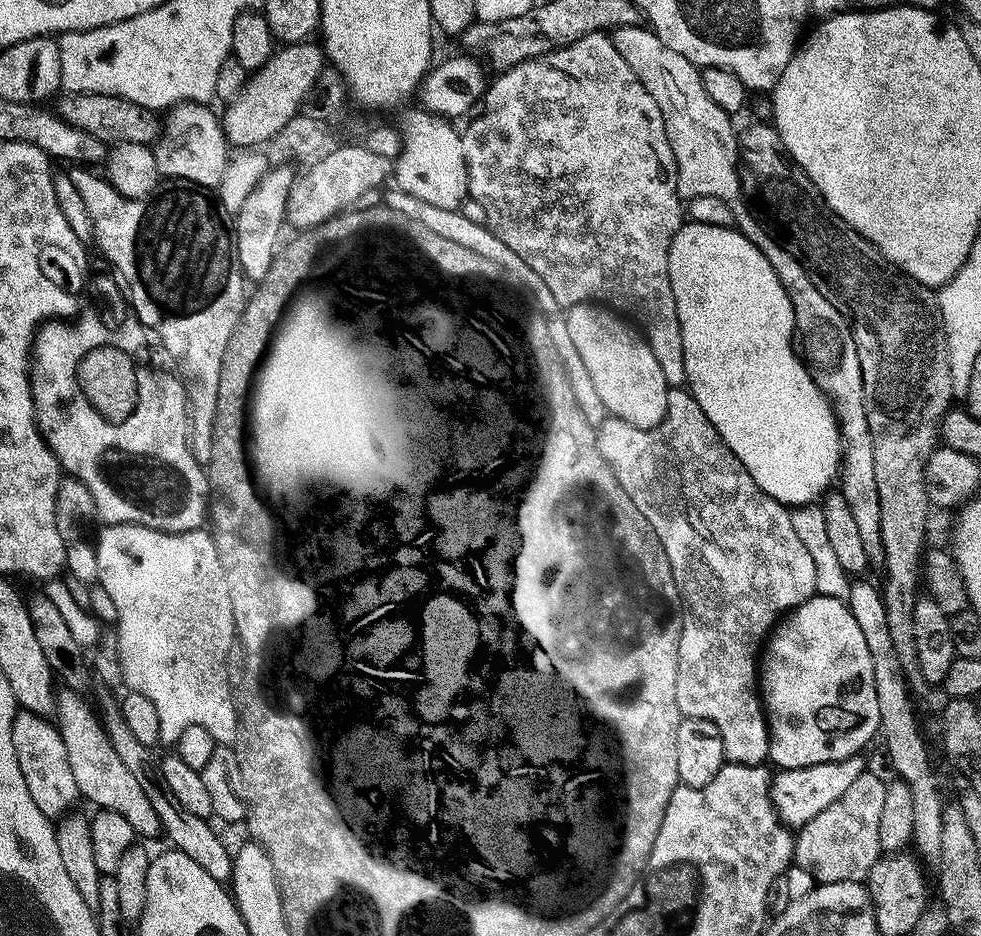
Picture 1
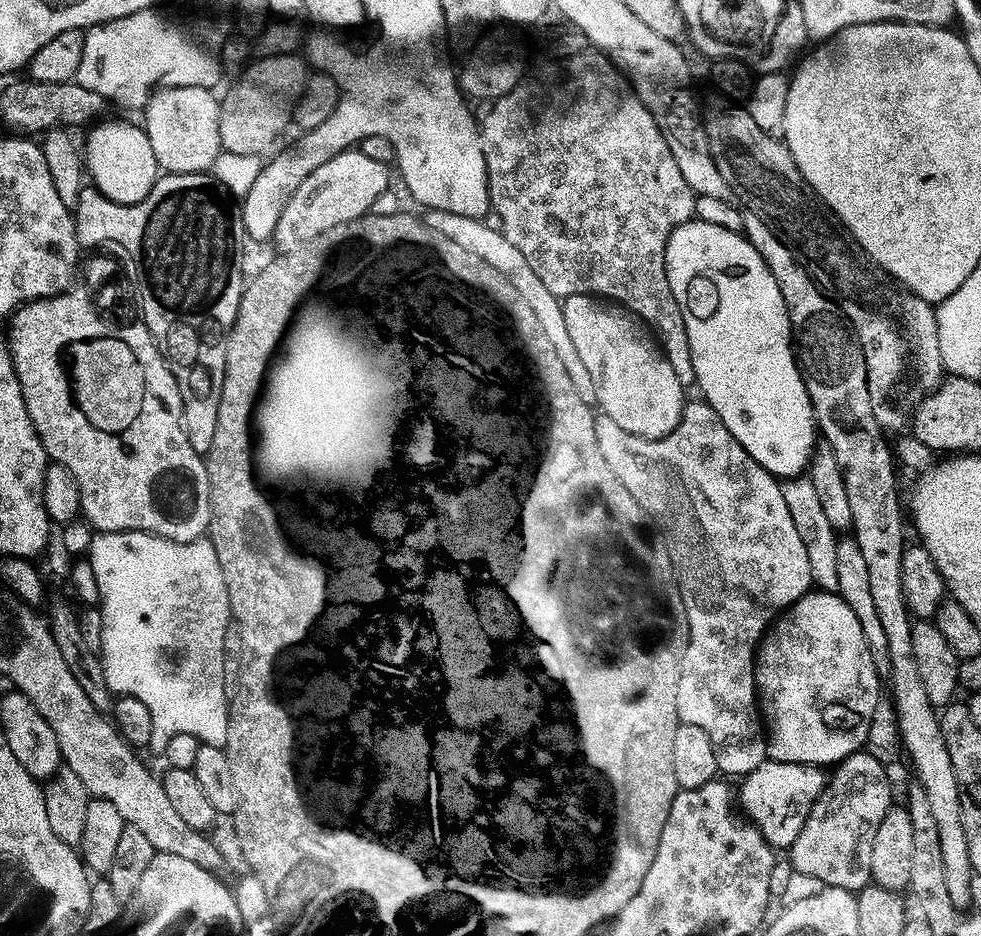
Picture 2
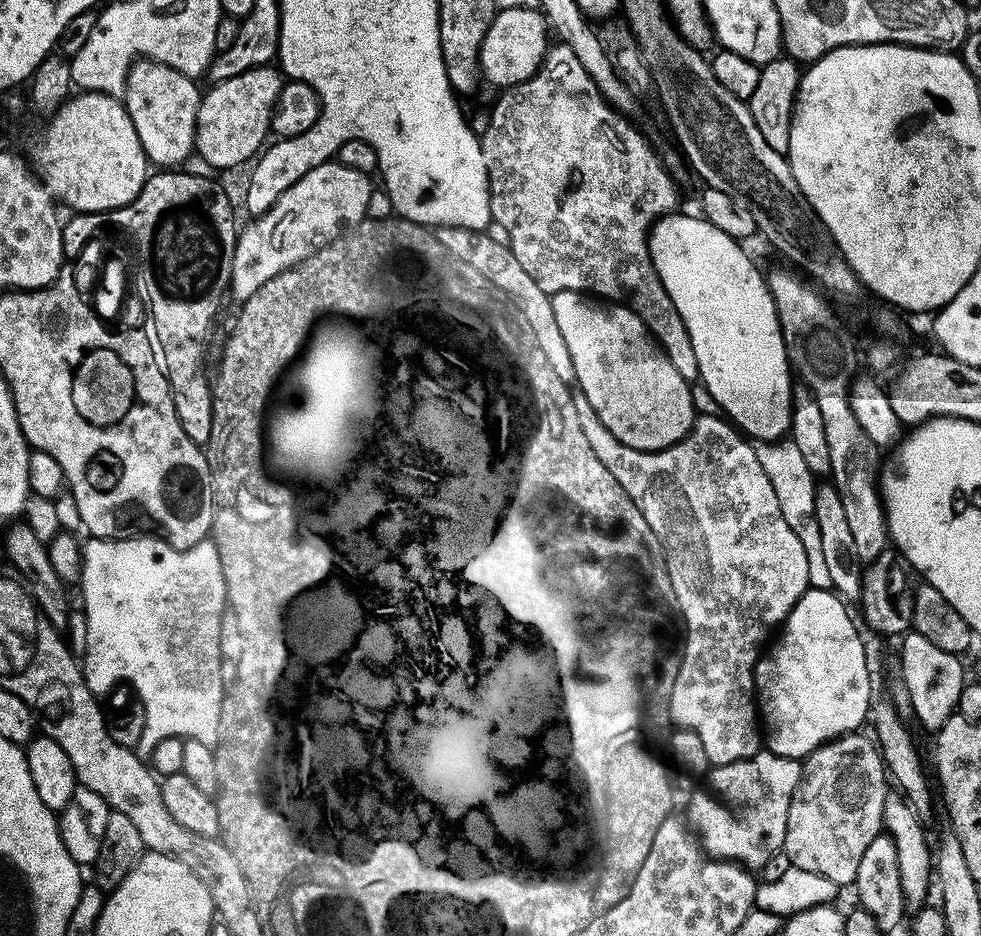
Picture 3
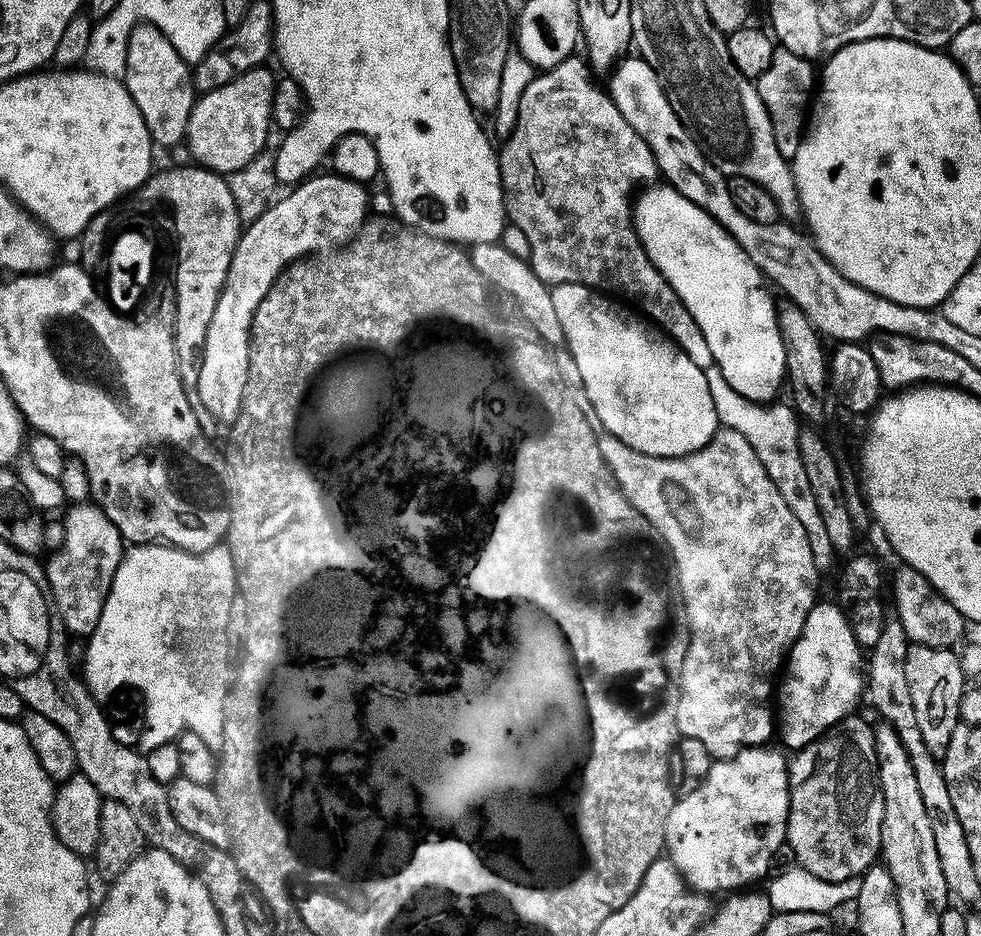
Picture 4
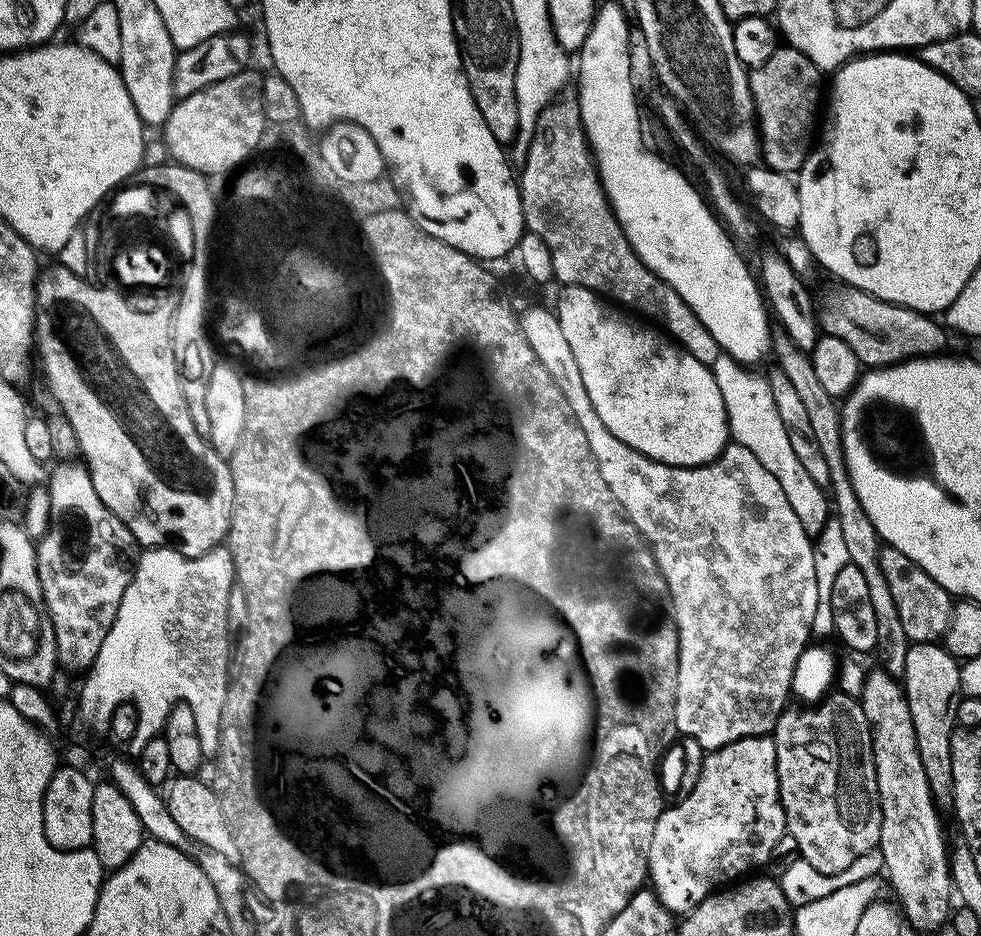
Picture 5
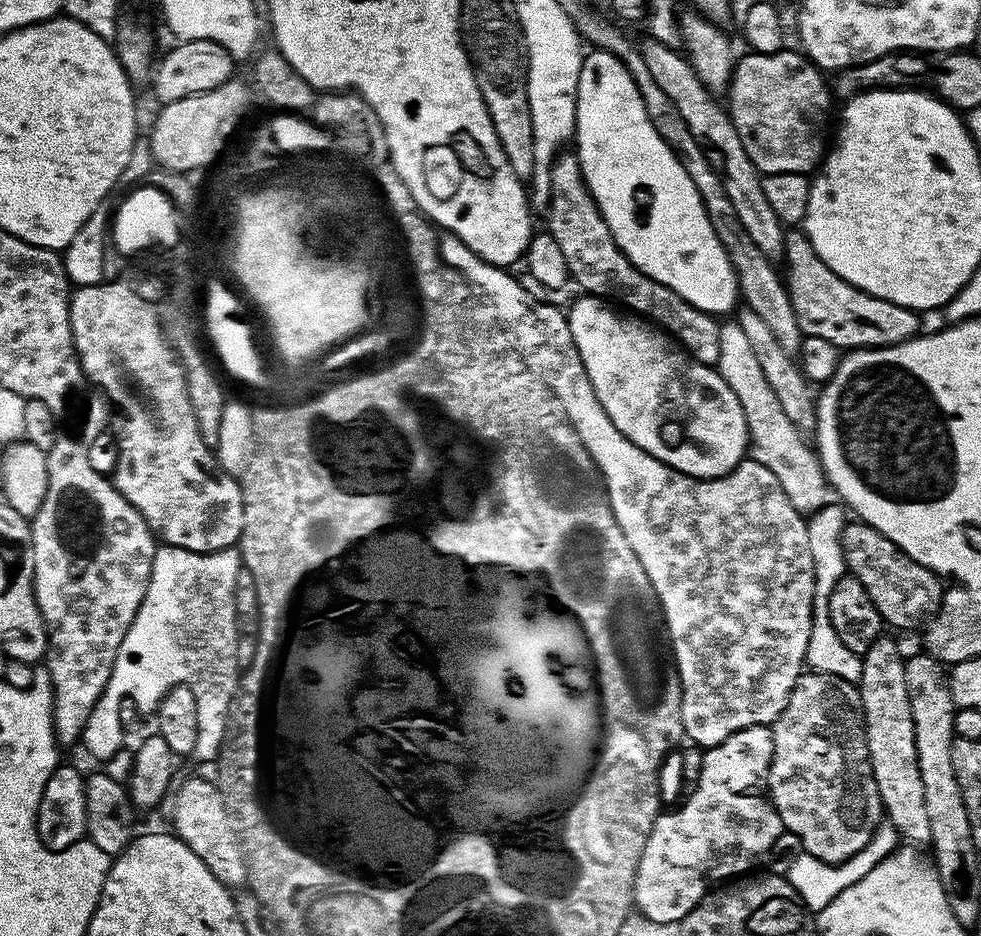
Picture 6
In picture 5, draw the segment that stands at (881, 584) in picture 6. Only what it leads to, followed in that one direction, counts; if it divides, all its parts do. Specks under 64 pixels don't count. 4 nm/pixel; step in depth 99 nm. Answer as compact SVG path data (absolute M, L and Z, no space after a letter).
M881 547L880 565L882 574L886 574L886 583L890 586L890 594L894 597L894 606L898 606L898 618L902 618L902 630L906 630L909 641L917 644L931 644L939 641L947 632L952 621L954 597L947 592L926 570L922 570L902 550Z

